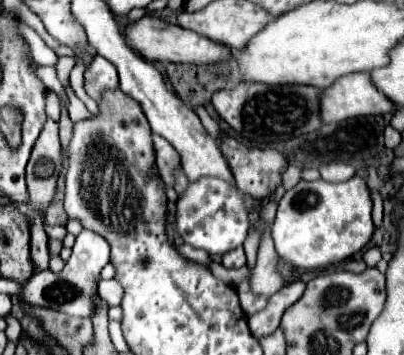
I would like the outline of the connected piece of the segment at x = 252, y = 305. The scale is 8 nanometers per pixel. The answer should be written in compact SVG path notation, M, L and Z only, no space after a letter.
M249 279L239 285L237 295L239 295L239 301L241 301L241 309L243 309L247 315L253 315L253 313L261 311L261 309L265 307L265 303L267 303L265 297L257 297L257 295L253 295L253 293L249 291Z

